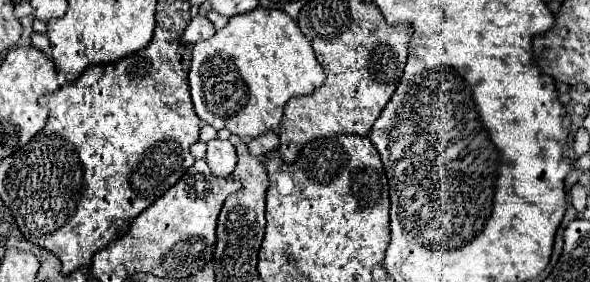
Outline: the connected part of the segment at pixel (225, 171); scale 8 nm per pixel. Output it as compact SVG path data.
M213 139L207 143L205 159L207 159L213 175L217 175L217 177L229 177L237 165L235 147L231 145L231 141L221 141L221 139Z

